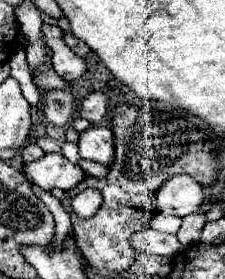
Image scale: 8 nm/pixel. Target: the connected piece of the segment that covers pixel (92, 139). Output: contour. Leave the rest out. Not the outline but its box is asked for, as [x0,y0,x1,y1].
[78,126,114,166]

